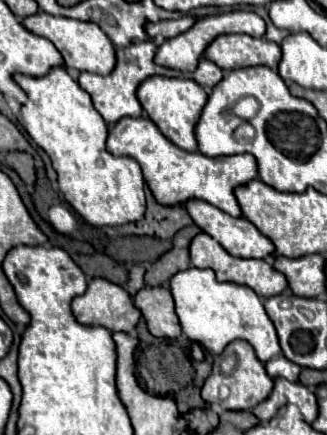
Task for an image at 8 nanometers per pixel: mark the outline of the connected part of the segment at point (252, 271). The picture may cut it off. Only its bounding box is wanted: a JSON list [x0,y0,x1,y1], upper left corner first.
[190,234,288,300]

